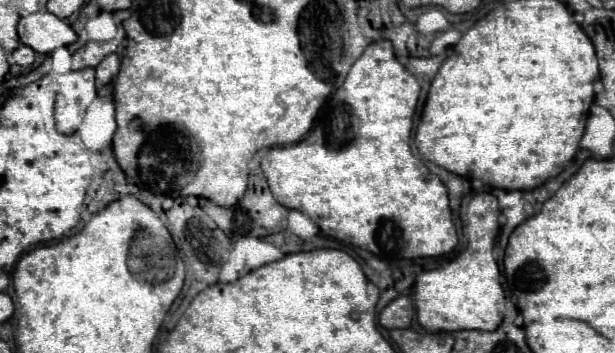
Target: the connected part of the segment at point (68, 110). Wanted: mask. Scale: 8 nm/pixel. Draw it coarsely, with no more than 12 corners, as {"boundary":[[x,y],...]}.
{"boundary":[[92,68],[56,76],[56,128],[78,130],[96,98]]}

